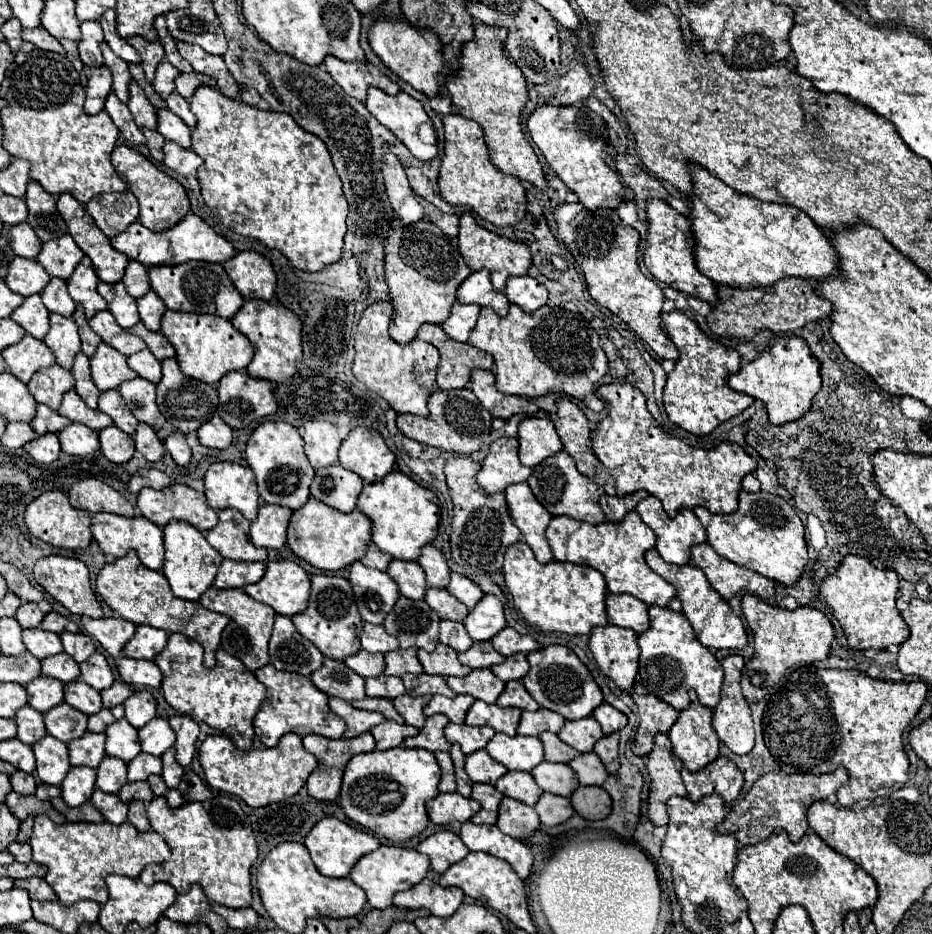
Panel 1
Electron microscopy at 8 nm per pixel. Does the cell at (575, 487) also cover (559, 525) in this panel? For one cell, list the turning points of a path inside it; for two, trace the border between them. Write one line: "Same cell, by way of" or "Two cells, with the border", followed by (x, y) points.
Two cells, with the border (553, 517), (567, 516), (570, 518), (575, 518), (576, 520), (583, 520), (584, 522), (595, 525), (601, 524), (605, 521)

